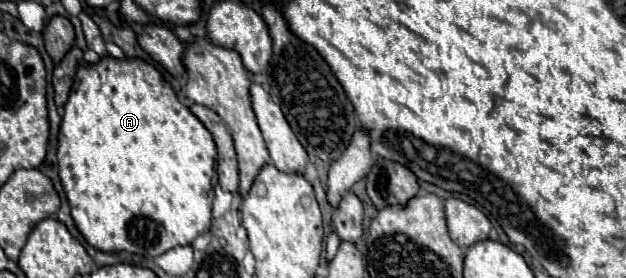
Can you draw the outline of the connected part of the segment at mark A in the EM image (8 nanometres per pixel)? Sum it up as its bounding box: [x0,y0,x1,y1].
[58,57,216,255]

